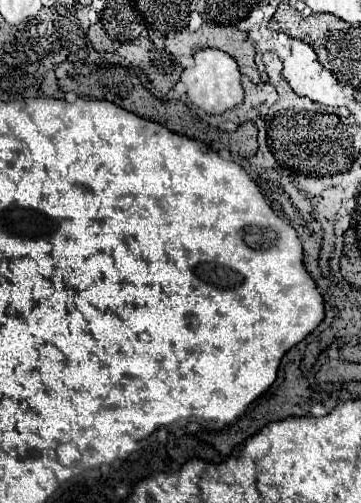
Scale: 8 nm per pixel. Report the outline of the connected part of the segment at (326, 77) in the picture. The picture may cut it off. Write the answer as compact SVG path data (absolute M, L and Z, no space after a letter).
M290 40L290 56L282 60L282 74L290 88L304 98L334 106L338 100L338 82L332 72L320 66L316 52L302 40Z

